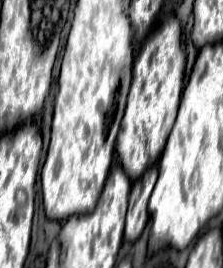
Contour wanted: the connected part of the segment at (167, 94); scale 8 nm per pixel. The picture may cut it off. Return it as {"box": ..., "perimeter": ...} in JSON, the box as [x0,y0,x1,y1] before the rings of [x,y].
{"box":[117,17,185,181],"perimeter":[[[177,17],[165,19],[145,39],[133,63],[133,81],[127,99],[127,109],[117,135],[117,155],[125,173],[135,181],[141,173],[159,161],[169,129],[173,127],[179,99],[183,91],[185,51],[181,45],[181,21]]]}

